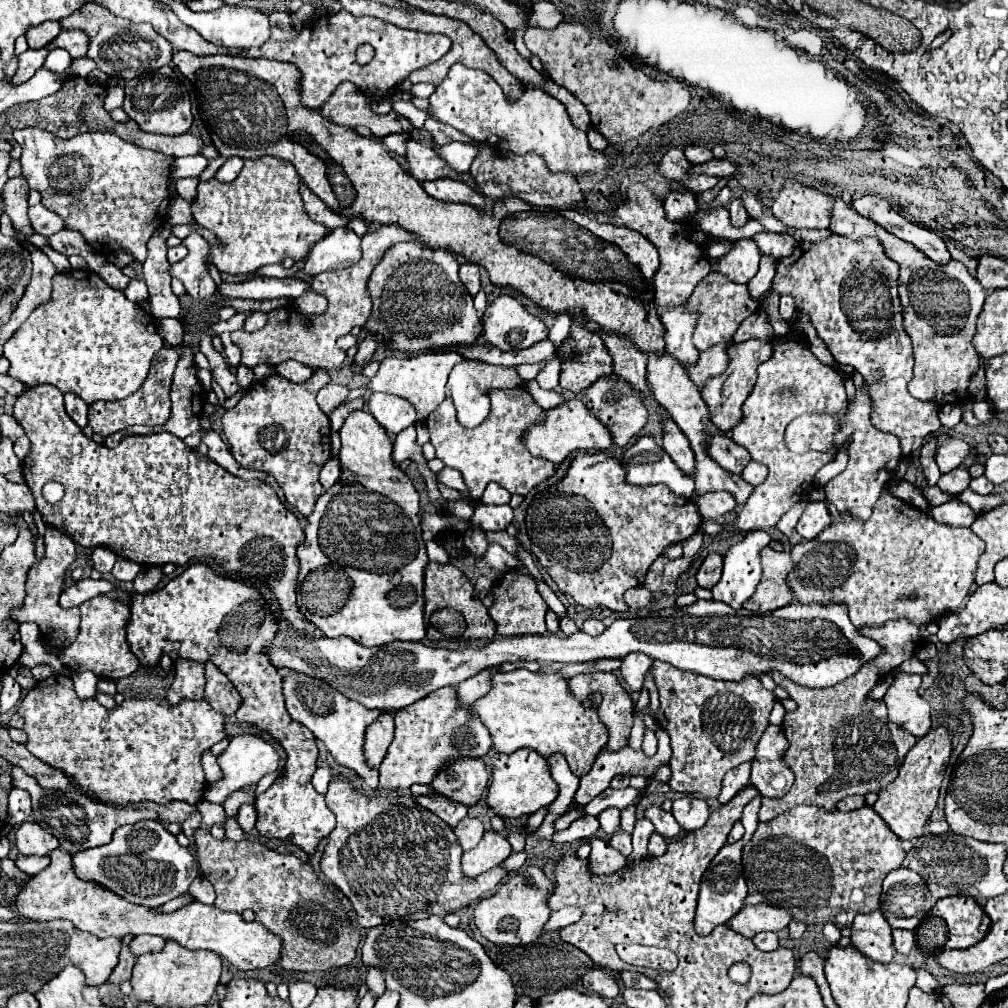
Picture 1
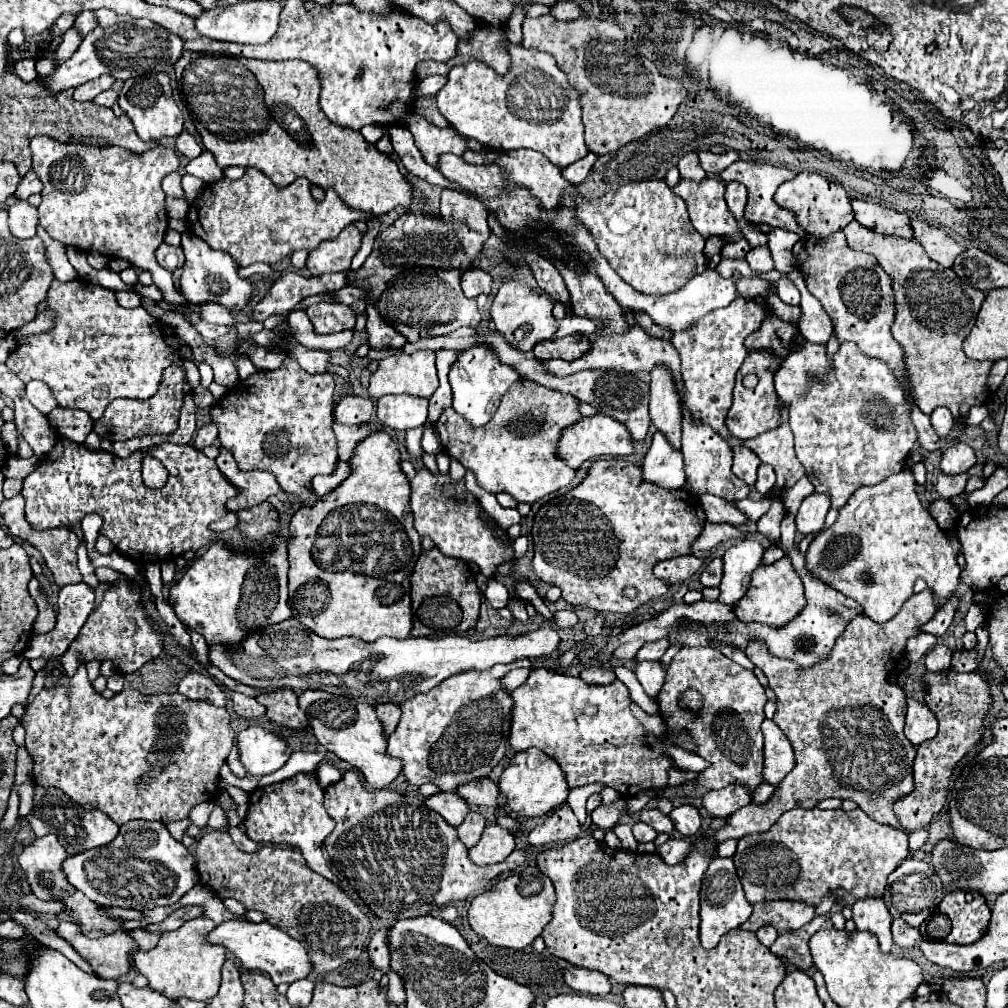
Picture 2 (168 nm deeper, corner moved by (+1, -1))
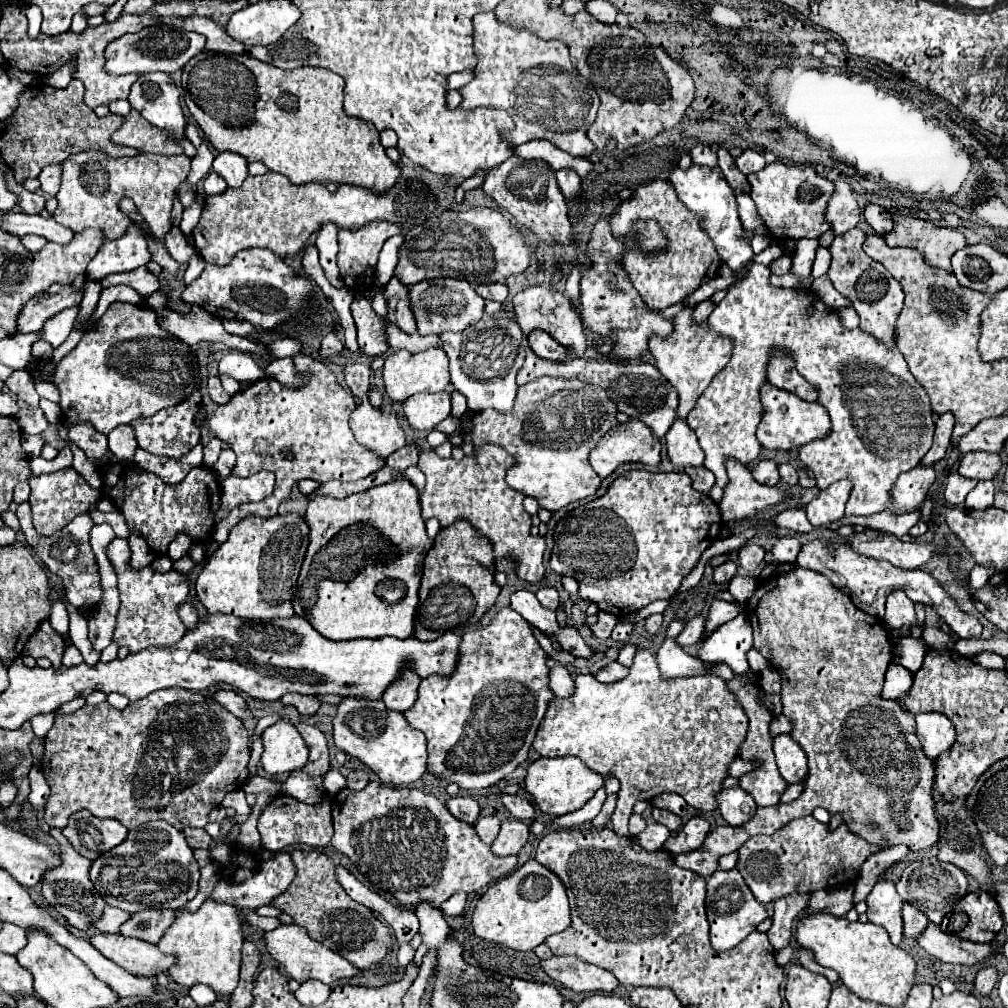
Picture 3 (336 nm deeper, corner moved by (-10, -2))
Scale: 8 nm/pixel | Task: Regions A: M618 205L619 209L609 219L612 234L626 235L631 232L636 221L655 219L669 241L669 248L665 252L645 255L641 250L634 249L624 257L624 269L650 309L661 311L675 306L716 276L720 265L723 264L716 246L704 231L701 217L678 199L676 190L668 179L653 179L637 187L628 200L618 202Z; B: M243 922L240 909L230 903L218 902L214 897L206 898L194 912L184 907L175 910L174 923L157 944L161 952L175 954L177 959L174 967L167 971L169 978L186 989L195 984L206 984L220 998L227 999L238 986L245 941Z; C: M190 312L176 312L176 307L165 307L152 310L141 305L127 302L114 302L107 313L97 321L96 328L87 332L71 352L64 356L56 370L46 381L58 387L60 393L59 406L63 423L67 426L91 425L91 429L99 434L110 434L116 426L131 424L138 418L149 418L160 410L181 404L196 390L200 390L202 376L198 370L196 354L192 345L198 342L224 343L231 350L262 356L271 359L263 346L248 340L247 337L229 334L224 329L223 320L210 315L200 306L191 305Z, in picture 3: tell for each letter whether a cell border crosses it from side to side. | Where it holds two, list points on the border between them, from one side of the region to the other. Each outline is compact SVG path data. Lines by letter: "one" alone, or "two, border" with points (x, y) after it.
A: one
B: one
C: two, border (155, 310), (157, 323), (163, 329), (191, 346)

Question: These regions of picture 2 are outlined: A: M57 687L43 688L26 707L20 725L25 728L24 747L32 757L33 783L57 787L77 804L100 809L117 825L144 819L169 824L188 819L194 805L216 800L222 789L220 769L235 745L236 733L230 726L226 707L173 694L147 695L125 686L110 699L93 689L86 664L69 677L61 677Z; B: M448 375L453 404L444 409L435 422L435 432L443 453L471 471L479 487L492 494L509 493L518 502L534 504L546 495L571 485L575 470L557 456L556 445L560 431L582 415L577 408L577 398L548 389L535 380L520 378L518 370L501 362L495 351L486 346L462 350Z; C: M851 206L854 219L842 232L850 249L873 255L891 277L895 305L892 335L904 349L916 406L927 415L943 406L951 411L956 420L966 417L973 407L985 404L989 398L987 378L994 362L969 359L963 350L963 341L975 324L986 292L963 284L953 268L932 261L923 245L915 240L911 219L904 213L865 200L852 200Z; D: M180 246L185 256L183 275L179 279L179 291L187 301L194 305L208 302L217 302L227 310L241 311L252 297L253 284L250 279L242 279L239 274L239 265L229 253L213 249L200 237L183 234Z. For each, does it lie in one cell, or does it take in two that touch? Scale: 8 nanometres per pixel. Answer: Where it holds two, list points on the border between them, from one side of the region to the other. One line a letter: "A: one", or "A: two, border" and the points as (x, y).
A: one
B: two, border (519, 377), (501, 397), (492, 417), (481, 426), (473, 426), (456, 412), (452, 405)
C: two, border (854, 219), (875, 232), (901, 236), (903, 238), (913, 238)
D: one

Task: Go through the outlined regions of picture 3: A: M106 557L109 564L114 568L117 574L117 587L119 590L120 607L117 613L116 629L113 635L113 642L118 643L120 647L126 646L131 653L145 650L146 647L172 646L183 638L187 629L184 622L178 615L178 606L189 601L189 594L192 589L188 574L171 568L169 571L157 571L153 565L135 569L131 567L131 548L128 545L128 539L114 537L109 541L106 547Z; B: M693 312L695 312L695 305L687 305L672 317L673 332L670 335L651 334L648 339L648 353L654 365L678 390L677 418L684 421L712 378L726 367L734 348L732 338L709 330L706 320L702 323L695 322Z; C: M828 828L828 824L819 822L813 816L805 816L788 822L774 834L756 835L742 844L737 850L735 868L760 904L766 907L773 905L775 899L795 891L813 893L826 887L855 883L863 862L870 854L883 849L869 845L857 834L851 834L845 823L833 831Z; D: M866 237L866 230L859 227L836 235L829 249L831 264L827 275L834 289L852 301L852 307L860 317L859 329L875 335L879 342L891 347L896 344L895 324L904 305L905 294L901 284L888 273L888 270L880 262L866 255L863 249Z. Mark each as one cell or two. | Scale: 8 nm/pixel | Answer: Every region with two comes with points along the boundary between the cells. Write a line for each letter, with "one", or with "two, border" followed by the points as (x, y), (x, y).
A: one
B: one
C: one
D: one

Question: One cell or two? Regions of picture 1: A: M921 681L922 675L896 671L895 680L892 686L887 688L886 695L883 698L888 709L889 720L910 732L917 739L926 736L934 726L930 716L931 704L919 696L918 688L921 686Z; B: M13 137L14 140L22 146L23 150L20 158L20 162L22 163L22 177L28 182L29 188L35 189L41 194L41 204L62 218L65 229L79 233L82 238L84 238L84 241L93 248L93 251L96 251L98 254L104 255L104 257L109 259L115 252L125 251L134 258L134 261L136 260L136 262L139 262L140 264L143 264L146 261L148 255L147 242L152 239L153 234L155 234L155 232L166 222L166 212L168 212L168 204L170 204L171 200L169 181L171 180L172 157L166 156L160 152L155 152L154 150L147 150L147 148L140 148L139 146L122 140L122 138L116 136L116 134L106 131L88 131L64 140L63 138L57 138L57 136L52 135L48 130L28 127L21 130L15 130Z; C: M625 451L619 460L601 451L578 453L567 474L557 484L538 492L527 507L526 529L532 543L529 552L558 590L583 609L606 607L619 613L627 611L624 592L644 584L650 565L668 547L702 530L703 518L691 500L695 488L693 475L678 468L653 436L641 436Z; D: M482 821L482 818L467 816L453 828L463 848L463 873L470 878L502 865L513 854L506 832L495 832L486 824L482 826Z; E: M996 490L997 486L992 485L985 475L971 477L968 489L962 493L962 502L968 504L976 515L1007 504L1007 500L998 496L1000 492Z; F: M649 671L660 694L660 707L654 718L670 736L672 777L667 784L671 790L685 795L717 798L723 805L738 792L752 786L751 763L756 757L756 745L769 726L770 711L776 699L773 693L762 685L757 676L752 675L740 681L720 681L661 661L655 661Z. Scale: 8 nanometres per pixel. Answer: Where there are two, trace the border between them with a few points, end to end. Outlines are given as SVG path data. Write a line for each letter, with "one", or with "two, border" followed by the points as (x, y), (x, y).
A: one
B: one
C: two, border (618, 461), (626, 472), (624, 479), (629, 484), (664, 484), (678, 495), (690, 498)
D: two, border (486, 827), (479, 842), (471, 849), (463, 851)
E: two, border (968, 487), (982, 495), (996, 491)
F: two, border (750, 763), (745, 762), (732, 767), (723, 776), (717, 797)

